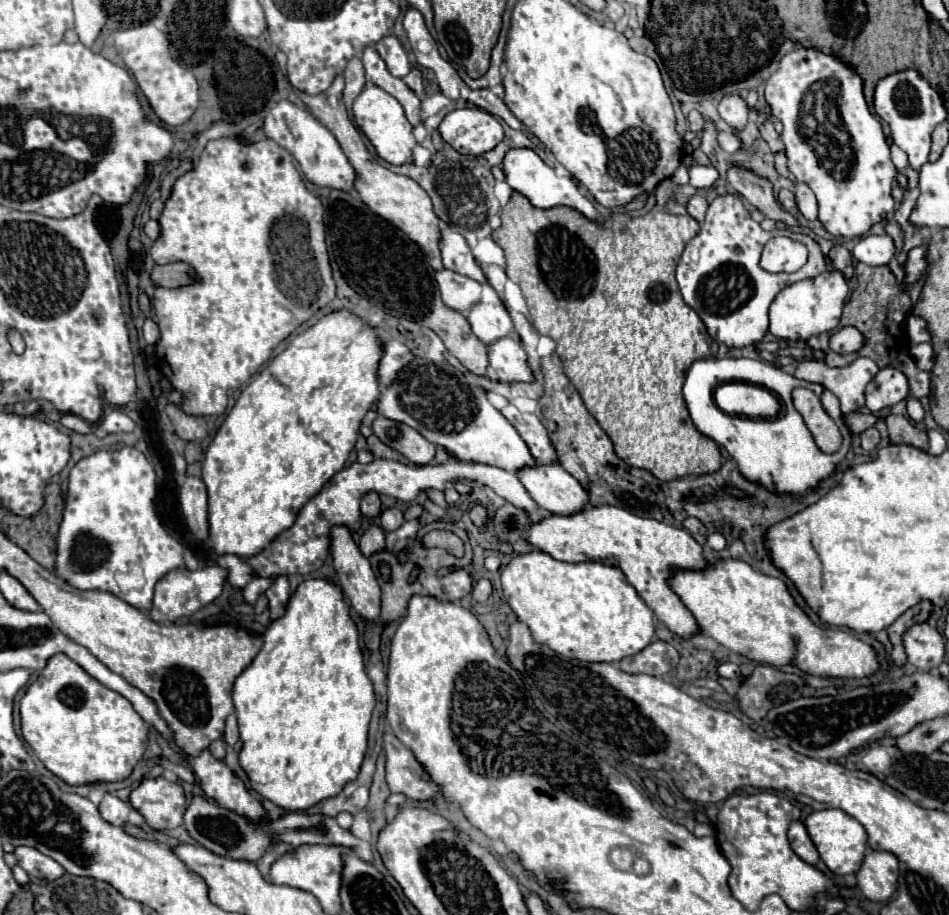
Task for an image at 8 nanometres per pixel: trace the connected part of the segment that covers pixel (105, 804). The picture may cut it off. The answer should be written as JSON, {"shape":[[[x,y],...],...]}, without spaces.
{"shape":[[[105,794],[101,804],[99,804],[99,812],[101,816],[113,824],[113,826],[123,826],[127,824],[127,816],[129,816],[129,804],[125,804],[123,800],[119,800],[115,794]]]}

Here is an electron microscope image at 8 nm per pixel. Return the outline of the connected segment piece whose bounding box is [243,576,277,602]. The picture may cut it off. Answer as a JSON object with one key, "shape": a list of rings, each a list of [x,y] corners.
{"shape":[[[255,576],[245,588],[243,588],[243,596],[245,596],[245,602],[256,602],[259,594],[265,592],[273,582],[275,582],[277,576],[271,576],[271,578],[261,578],[261,576]]]}

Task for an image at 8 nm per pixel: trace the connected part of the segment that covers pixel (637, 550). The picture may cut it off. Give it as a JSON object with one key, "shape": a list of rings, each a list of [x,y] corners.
{"shape":[[[589,506],[589,508],[583,508],[583,510],[573,512],[573,514],[565,514],[565,516],[563,514],[551,514],[539,522],[529,524],[527,526],[527,542],[531,546],[535,546],[537,550],[553,556],[555,560],[563,560],[563,562],[593,560],[593,562],[601,562],[601,564],[619,568],[625,574],[627,582],[635,588],[639,598],[657,614],[657,618],[661,622],[667,624],[667,628],[671,632],[675,632],[681,638],[689,638],[691,634],[699,632],[693,614],[685,608],[685,604],[679,600],[679,596],[667,584],[667,580],[671,576],[671,566],[685,568],[685,570],[705,568],[705,558],[701,556],[701,546],[693,540],[693,536],[685,528],[675,528],[675,526],[663,524],[663,522],[653,520],[653,518],[641,518],[641,516],[635,516],[635,514],[631,514],[623,508],[617,508],[617,506]]]}

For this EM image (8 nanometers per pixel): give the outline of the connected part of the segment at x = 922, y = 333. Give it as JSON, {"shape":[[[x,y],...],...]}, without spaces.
{"shape":[[[909,316],[907,322],[905,322],[905,330],[907,330],[907,336],[909,336],[911,344],[919,344],[919,342],[929,342],[931,340],[931,336],[927,332],[927,324],[925,324],[923,318]]]}

